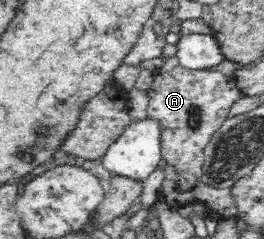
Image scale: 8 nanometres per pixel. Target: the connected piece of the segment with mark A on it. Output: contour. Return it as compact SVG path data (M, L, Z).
M144 26L138 37L135 46L125 57L124 63L132 66L139 65L147 59L162 59L163 64L153 72L153 81L148 89L148 104L146 108L146 119L157 122L160 133L160 148L163 161L165 161L164 175L159 189L157 200L166 203L168 207L177 210L185 203L202 203L208 214L212 214L217 220L238 218L239 208L235 204L235 198L231 194L231 188L219 189L212 188L205 184L202 179L203 148L210 140L211 134L215 133L221 124L230 114L232 105L235 105L244 95L241 88L237 85L235 75L227 76L215 70L195 70L185 69L178 60L178 57L165 57L163 48L167 45L166 34L159 34L154 28Z

